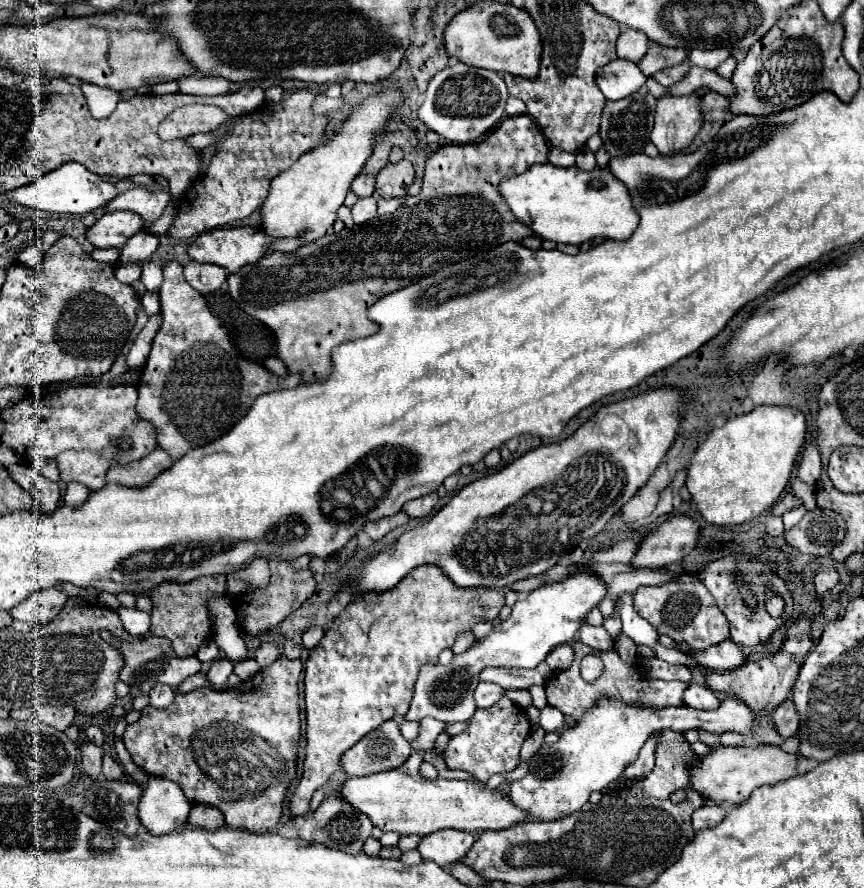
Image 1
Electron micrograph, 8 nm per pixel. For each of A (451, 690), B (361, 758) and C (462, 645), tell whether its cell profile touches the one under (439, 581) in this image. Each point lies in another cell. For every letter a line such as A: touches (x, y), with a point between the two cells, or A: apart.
A: touches (415, 684)
B: touches (359, 740)
C: touches (459, 635)

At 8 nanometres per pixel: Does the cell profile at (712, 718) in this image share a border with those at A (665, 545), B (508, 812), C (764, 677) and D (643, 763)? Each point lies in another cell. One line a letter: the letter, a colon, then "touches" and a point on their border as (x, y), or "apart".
A: apart
B: touches (516, 805)
C: touches (745, 703)
D: touches (636, 757)

